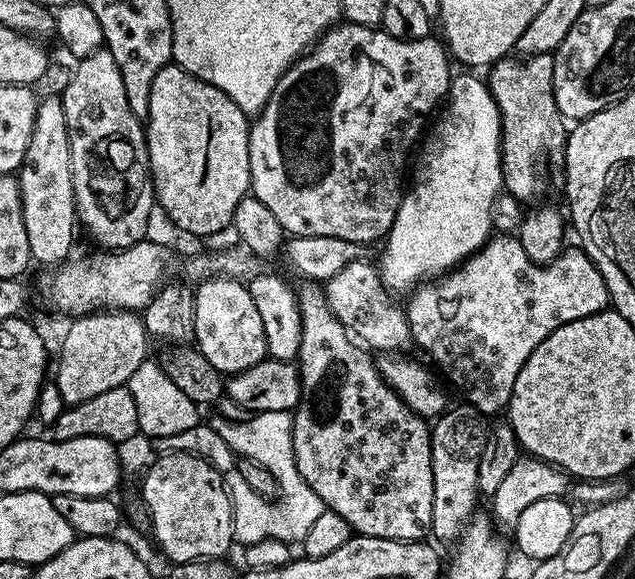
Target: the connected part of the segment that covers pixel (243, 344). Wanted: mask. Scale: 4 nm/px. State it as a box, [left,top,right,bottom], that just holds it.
[194,277,267,377]

